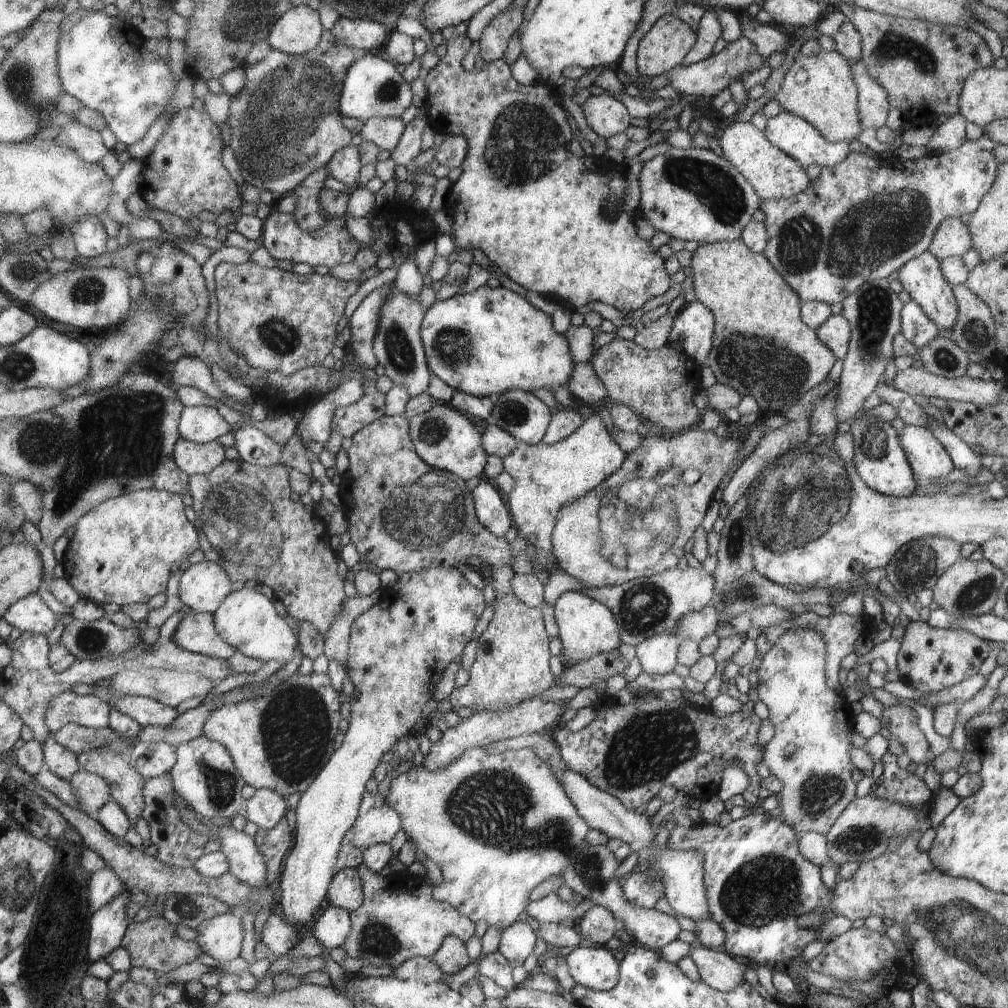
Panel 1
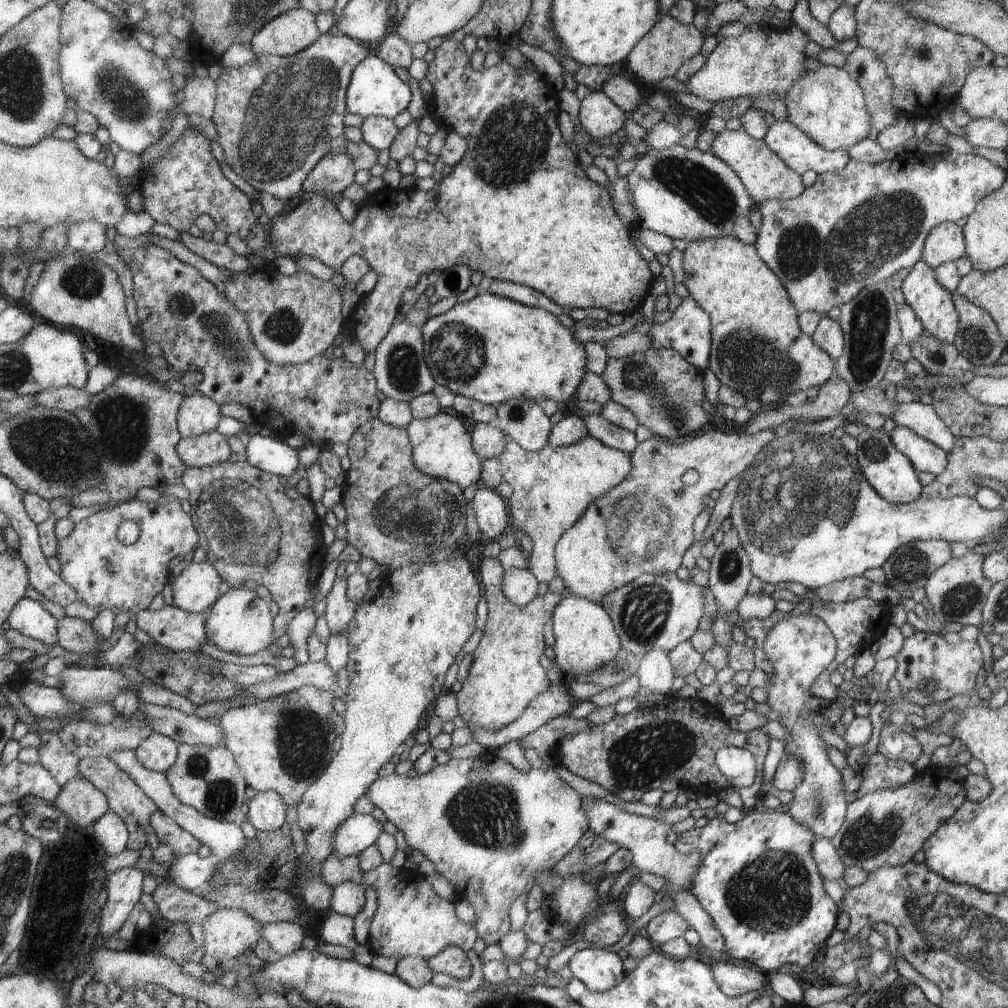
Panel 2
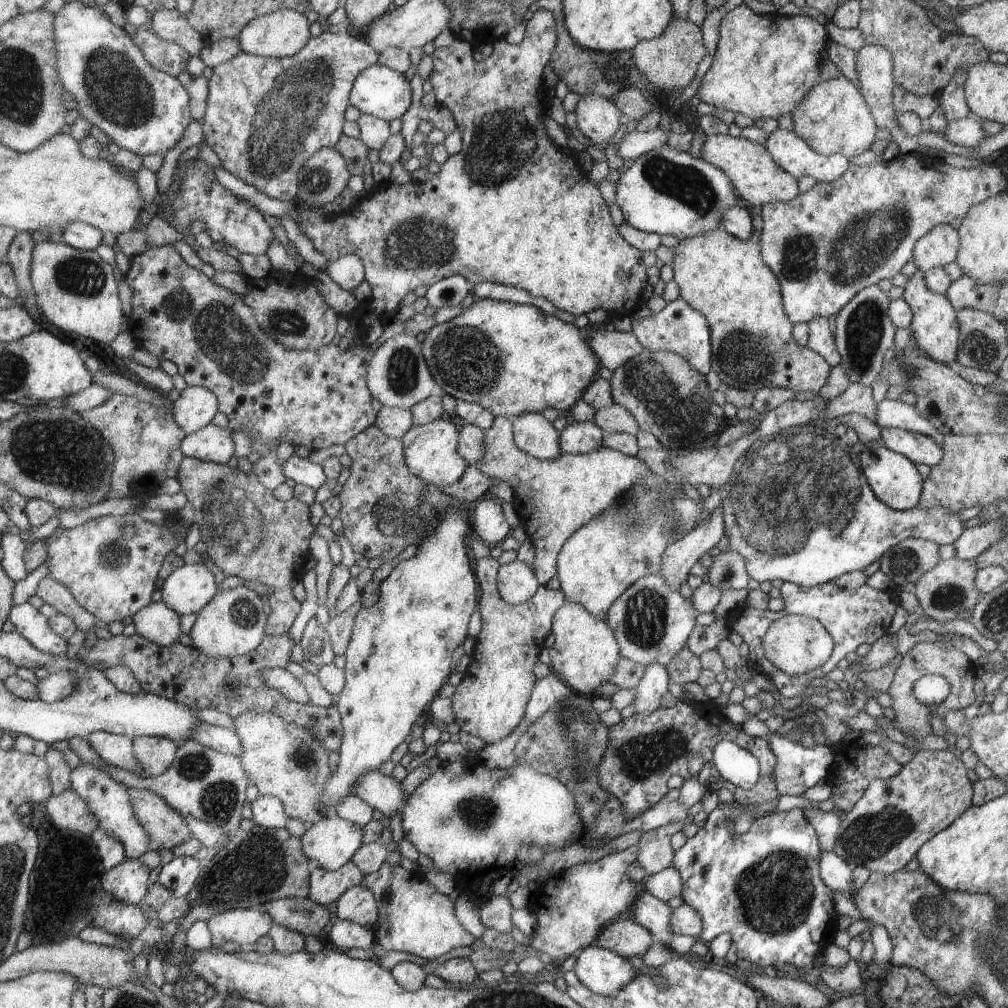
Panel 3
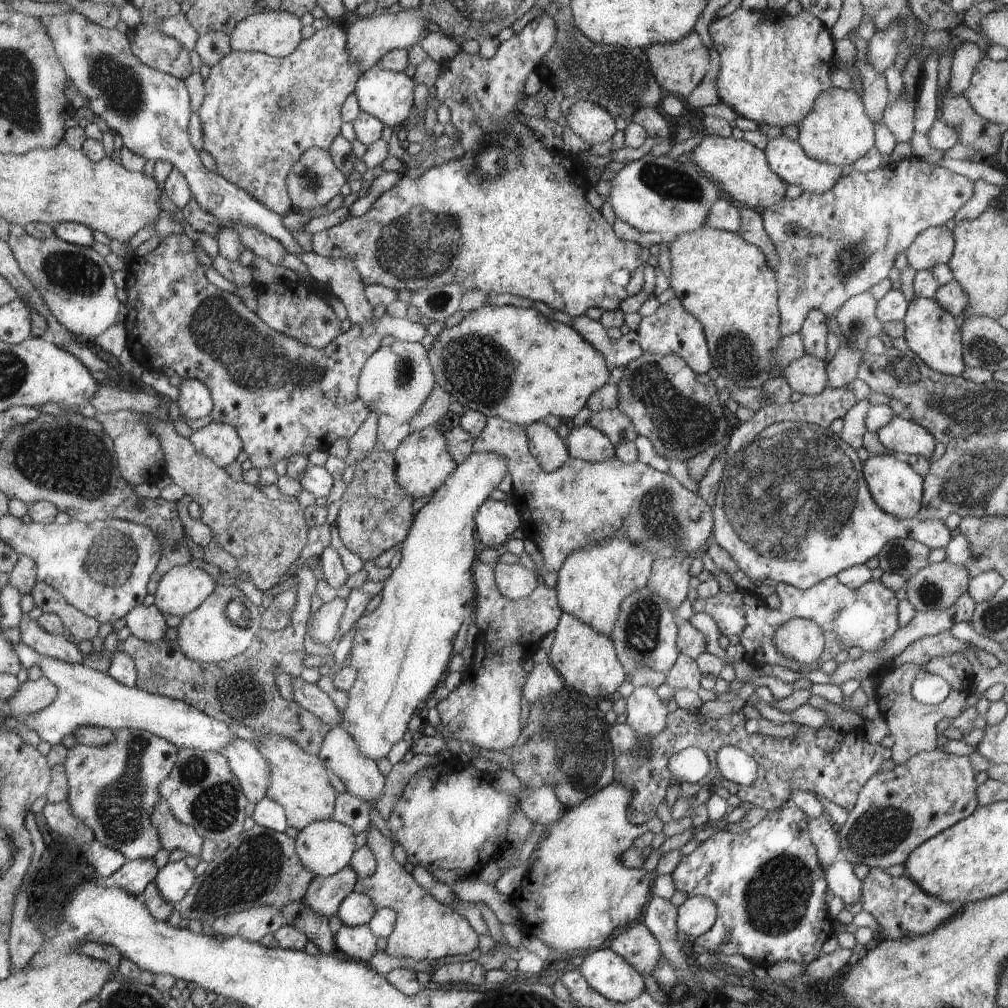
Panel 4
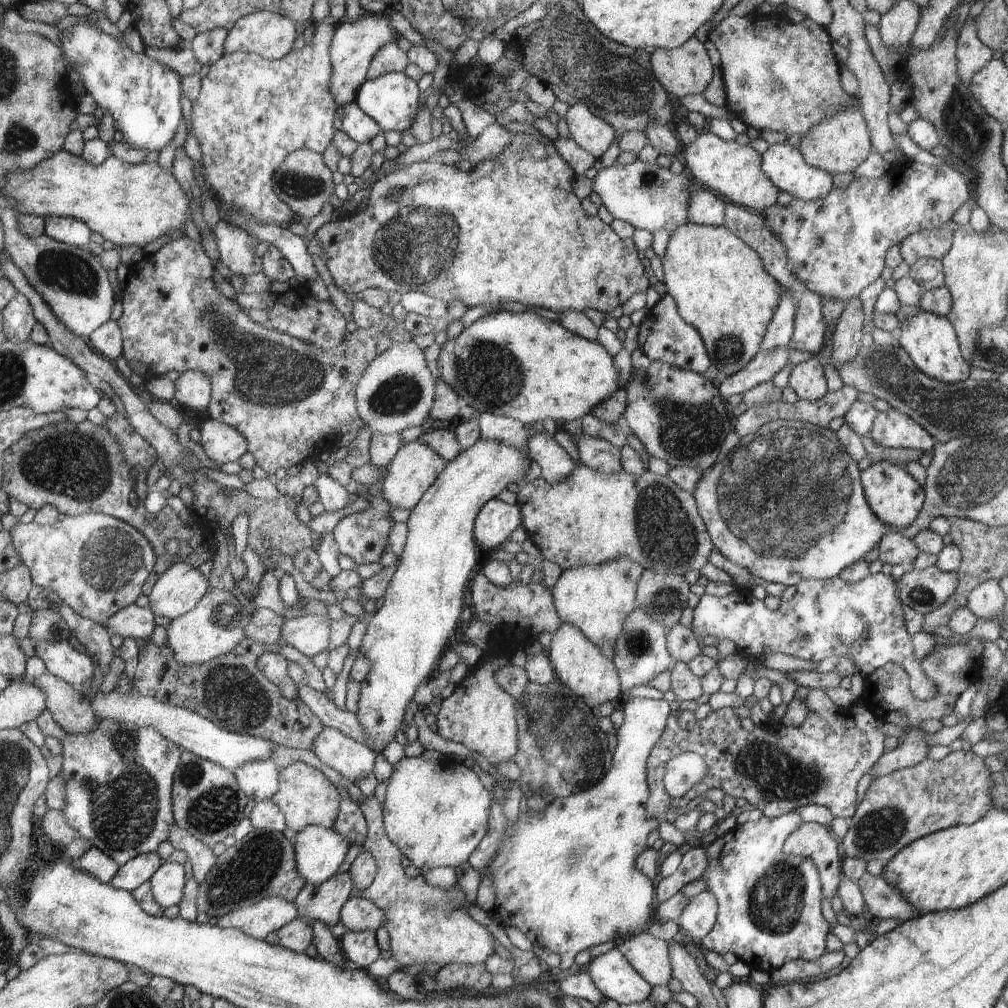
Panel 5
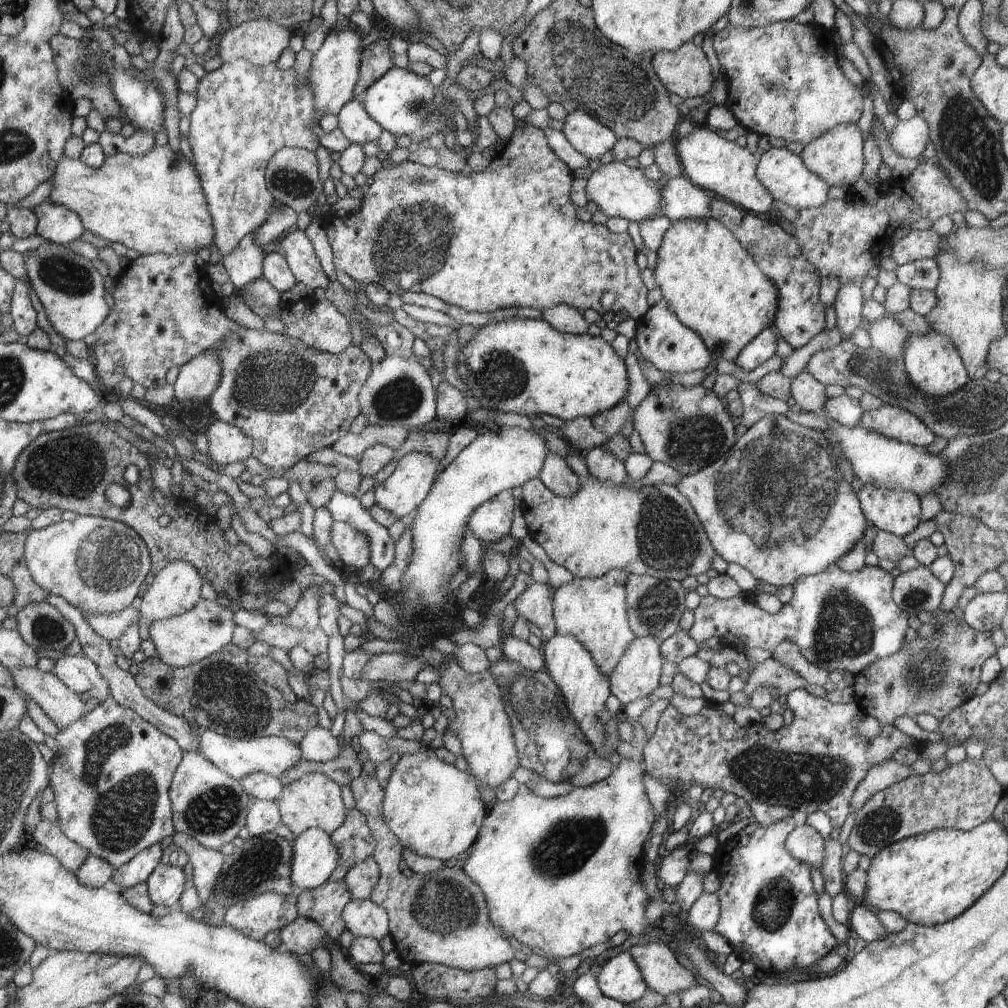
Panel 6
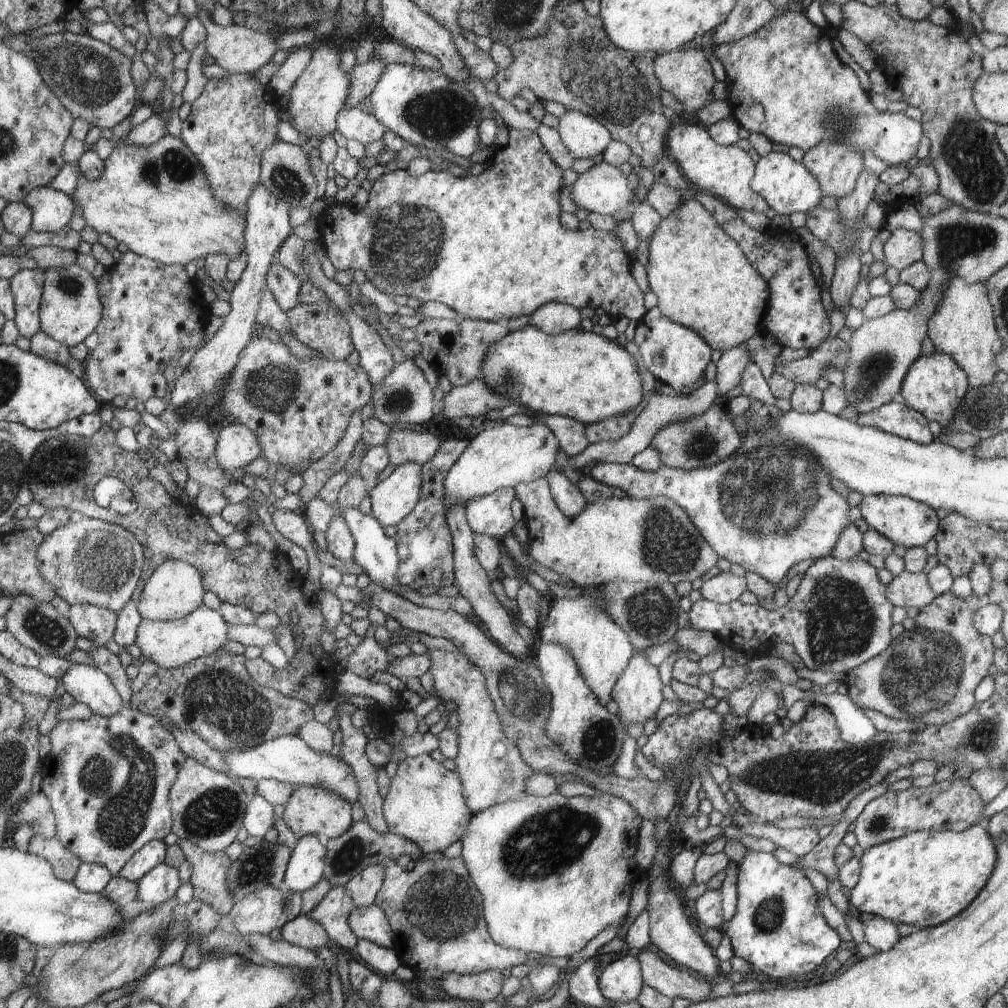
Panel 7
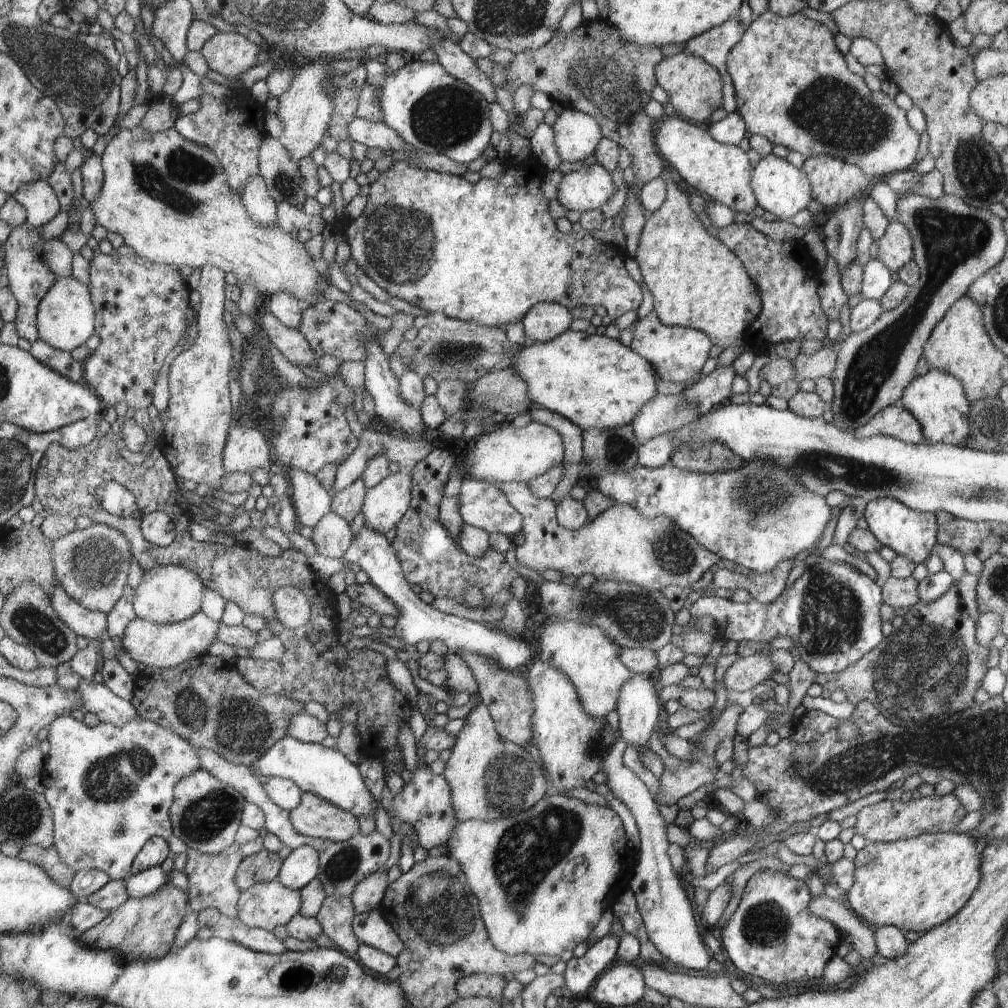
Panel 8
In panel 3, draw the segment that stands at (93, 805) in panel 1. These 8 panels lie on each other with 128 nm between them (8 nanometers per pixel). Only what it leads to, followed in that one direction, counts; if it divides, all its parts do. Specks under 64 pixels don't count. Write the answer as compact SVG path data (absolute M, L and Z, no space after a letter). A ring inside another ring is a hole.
M72 789L59 796L52 795L42 802L52 824L62 830L79 832L90 837L98 827L97 820L88 810L86 801Z

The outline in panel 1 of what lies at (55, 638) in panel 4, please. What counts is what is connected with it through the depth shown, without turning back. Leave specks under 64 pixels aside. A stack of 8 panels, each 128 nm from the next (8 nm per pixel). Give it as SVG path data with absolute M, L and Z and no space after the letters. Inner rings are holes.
M32 593L28 597L21 598L9 610L5 619L14 628L18 628L22 632L48 636L54 630L58 616L46 606L46 603L38 596L38 593Z

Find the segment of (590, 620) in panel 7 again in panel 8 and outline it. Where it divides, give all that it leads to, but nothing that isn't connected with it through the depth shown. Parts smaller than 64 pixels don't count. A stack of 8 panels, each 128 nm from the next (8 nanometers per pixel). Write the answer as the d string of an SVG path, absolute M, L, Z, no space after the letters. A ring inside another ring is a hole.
M552 619L552 623L545 624L545 630L540 638L540 661L548 663L551 667L562 671L577 690L584 710L592 717L604 719L608 712L612 712L619 704L621 690L635 675L620 660L620 646L606 635L601 629L574 621Z

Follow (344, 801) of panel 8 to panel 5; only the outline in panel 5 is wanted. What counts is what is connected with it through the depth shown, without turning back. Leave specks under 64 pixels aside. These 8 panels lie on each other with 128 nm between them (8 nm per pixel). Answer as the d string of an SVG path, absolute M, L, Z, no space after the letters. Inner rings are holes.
M99 688L94 697L87 699L87 701L98 721L106 719L122 723L131 722L144 728L156 729L184 751L190 751L192 754L216 763L230 772L234 772L247 763L250 763L251 766L257 760L270 759L274 748L278 745L270 739L241 735L226 730L195 711L177 707L149 696L144 697L136 690L129 695L120 695L116 689L104 694L100 692Z

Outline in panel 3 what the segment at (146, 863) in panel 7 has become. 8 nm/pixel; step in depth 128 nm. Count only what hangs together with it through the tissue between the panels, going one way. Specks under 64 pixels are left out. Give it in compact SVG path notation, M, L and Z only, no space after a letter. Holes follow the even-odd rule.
M126 859L102 875L101 885L103 890L115 899L130 905L138 905L149 892L150 871L151 868L142 861Z

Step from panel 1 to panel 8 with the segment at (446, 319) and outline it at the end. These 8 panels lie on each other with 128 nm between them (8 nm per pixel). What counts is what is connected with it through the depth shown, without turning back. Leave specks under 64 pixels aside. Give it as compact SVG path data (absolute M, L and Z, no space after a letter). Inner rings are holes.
M584 331L560 333L554 340L539 343L529 342L519 346L515 362L512 364L529 386L529 395L534 406L544 407L579 426L588 429L616 429L630 425L638 410L658 394L658 370L633 347L625 346L618 339L606 335L588 335Z

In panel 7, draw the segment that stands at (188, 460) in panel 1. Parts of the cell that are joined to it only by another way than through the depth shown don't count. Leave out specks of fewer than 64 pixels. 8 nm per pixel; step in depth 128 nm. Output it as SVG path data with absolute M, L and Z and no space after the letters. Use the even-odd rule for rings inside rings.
M241 423L231 426L223 424L220 430L221 436L218 438L218 450L215 454L216 462L224 470L238 470L263 453L261 439L250 427Z

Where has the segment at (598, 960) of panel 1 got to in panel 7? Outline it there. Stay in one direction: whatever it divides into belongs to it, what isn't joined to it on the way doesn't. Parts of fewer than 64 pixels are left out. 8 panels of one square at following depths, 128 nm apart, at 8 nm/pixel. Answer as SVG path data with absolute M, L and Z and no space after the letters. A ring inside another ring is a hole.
M620 956L602 971L601 992L612 1002L632 1002L641 994L642 977L640 965L634 956Z

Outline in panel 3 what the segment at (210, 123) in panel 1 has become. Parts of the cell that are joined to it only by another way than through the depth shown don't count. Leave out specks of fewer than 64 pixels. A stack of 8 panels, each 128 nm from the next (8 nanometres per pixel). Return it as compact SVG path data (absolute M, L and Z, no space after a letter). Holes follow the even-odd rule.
M198 158L189 162L181 184L172 183L166 194L157 193L154 196L159 204L156 214L162 216L163 204L172 205L175 228L184 236L188 235L188 227L192 222L201 220L204 222L205 231L212 239L228 244L240 253L254 254L254 256L266 254L276 237L267 217L250 202L239 199L219 183L213 168Z

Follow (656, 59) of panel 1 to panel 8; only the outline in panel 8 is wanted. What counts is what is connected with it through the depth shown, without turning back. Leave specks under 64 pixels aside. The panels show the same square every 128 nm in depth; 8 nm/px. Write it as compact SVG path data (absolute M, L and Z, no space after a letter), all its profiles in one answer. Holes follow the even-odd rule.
M682 51L670 57L665 57L656 68L658 84L668 95L667 102L674 106L677 115L704 125L704 122L710 120L716 108L723 106L722 99L722 78L718 74L718 69L707 63L705 59L689 55Z

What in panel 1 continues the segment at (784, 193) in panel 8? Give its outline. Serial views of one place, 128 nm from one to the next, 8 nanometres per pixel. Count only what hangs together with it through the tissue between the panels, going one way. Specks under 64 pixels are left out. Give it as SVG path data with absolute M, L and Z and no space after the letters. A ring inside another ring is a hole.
M783 111L767 121L765 134L768 136L769 141L776 144L787 155L797 159L805 168L810 164L818 164L822 169L824 167L833 167L844 161L850 154L851 150L848 148L847 143L842 141L830 142L813 123L806 122L806 119L800 118L798 115Z

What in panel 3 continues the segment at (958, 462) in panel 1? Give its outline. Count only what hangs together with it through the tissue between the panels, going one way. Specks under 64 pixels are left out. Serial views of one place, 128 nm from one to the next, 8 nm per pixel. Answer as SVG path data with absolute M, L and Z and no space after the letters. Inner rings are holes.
M884 399L877 404L875 423L882 429L888 427L930 435L940 446L944 441L943 434L933 422L925 419L914 405L903 403L898 399Z

